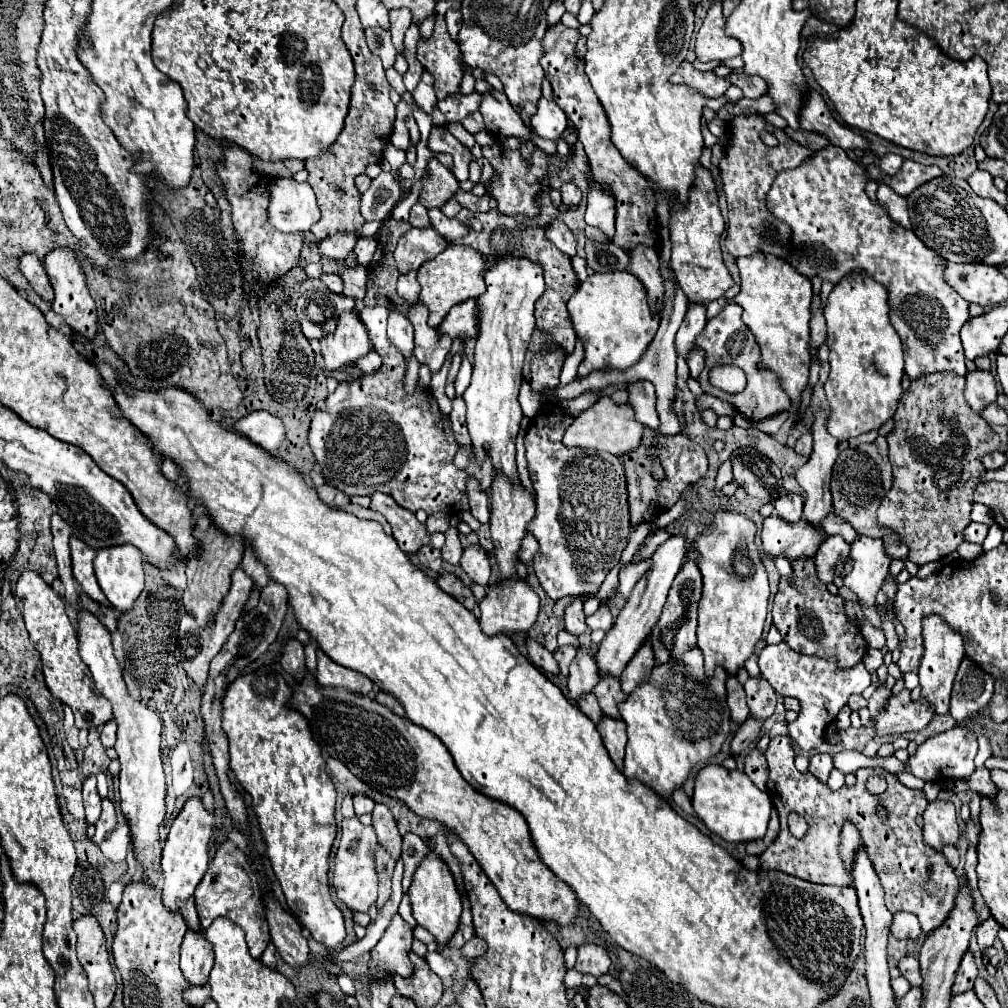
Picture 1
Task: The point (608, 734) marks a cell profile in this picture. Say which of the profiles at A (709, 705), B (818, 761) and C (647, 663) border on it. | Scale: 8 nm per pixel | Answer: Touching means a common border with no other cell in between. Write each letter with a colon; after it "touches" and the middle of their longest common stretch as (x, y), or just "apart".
A: touches (625, 743)
B: apart
C: apart

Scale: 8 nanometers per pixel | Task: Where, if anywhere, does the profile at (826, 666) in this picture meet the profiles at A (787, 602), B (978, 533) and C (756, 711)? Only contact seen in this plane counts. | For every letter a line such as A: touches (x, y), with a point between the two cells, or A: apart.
A: touches (820, 657)
B: apart
C: touches (767, 682)

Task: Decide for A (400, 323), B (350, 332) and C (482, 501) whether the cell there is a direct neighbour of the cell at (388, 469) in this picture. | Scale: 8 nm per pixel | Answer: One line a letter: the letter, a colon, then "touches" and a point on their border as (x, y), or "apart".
A: touches (389, 341)
B: touches (366, 329)
C: touches (466, 488)

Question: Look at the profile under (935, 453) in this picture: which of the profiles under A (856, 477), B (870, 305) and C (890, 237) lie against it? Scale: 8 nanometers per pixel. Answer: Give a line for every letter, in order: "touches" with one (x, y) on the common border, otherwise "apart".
A: touches (885, 496)
B: touches (897, 405)
C: touches (939, 371)

